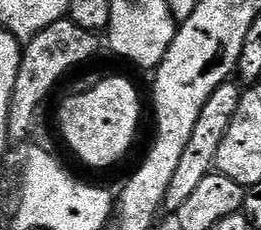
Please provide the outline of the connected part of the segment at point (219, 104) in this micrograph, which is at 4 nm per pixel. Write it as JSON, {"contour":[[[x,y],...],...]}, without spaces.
{"contour":[[[231,80],[220,84],[212,96],[208,96],[208,104],[200,111],[200,120],[196,120],[196,128],[192,128],[192,136],[184,147],[184,156],[180,156],[180,164],[176,164],[176,176],[172,176],[172,184],[168,184],[168,192],[164,203],[165,209],[176,212],[180,204],[185,204],[192,197],[192,192],[215,169],[220,143],[224,140],[232,120],[236,117],[236,108],[240,108],[240,100],[244,93],[237,81]]]}

